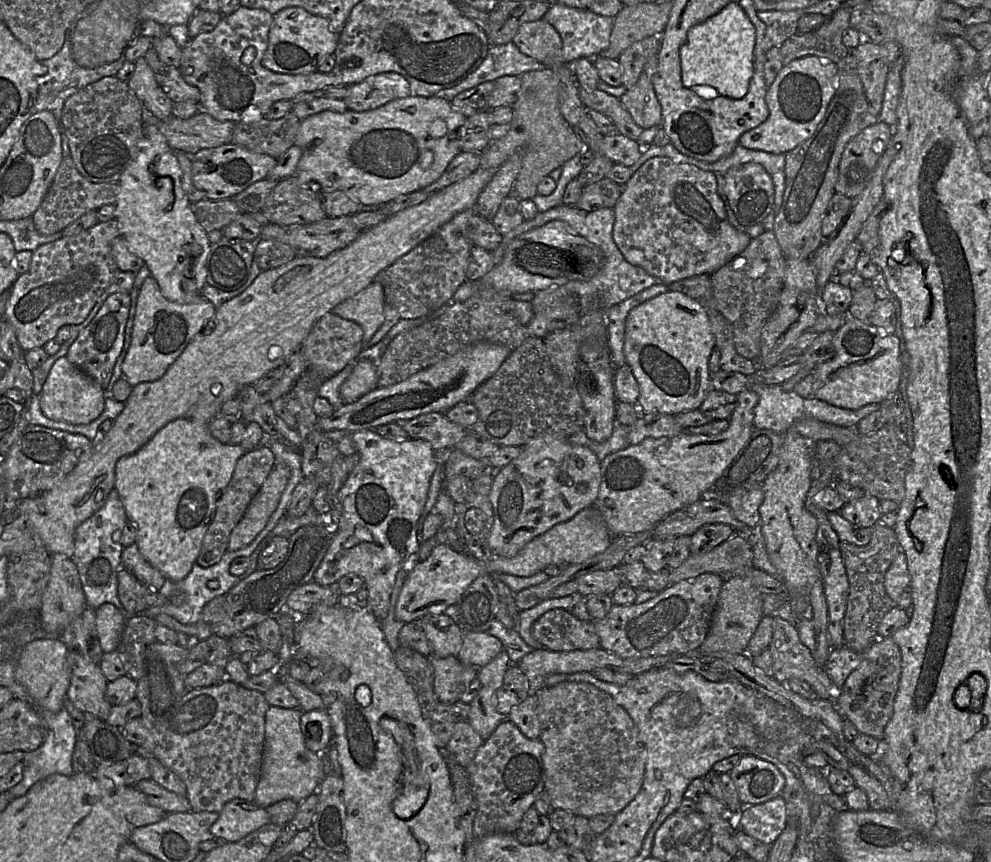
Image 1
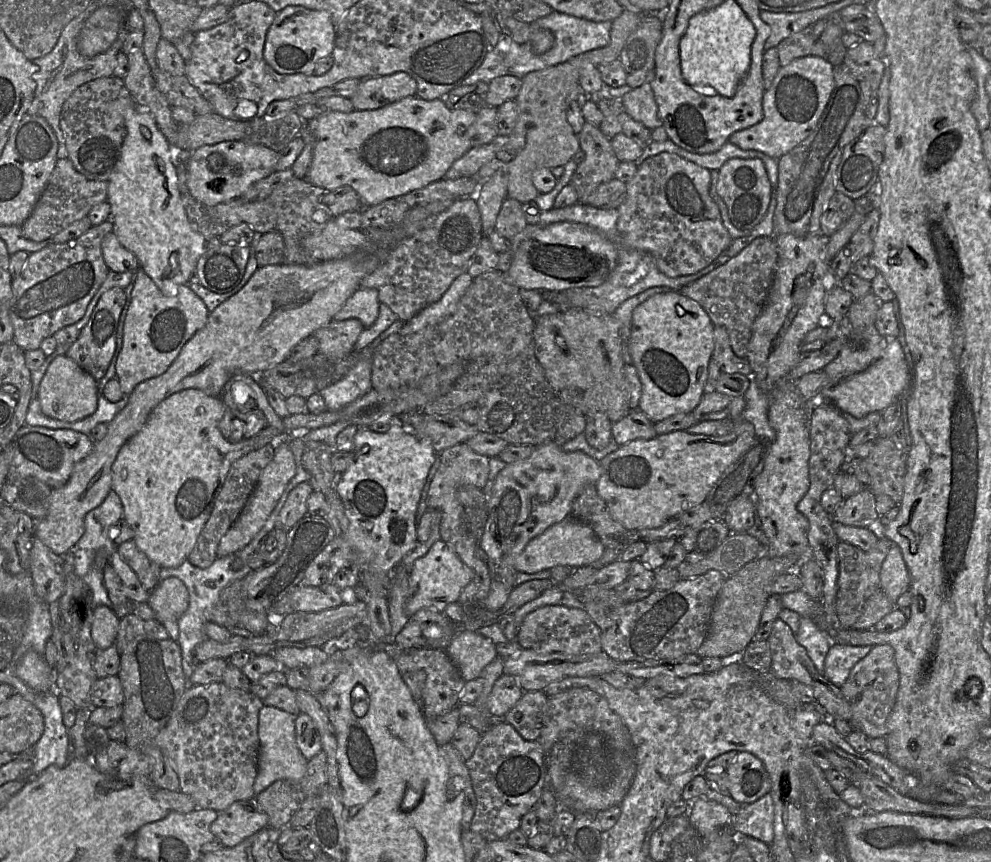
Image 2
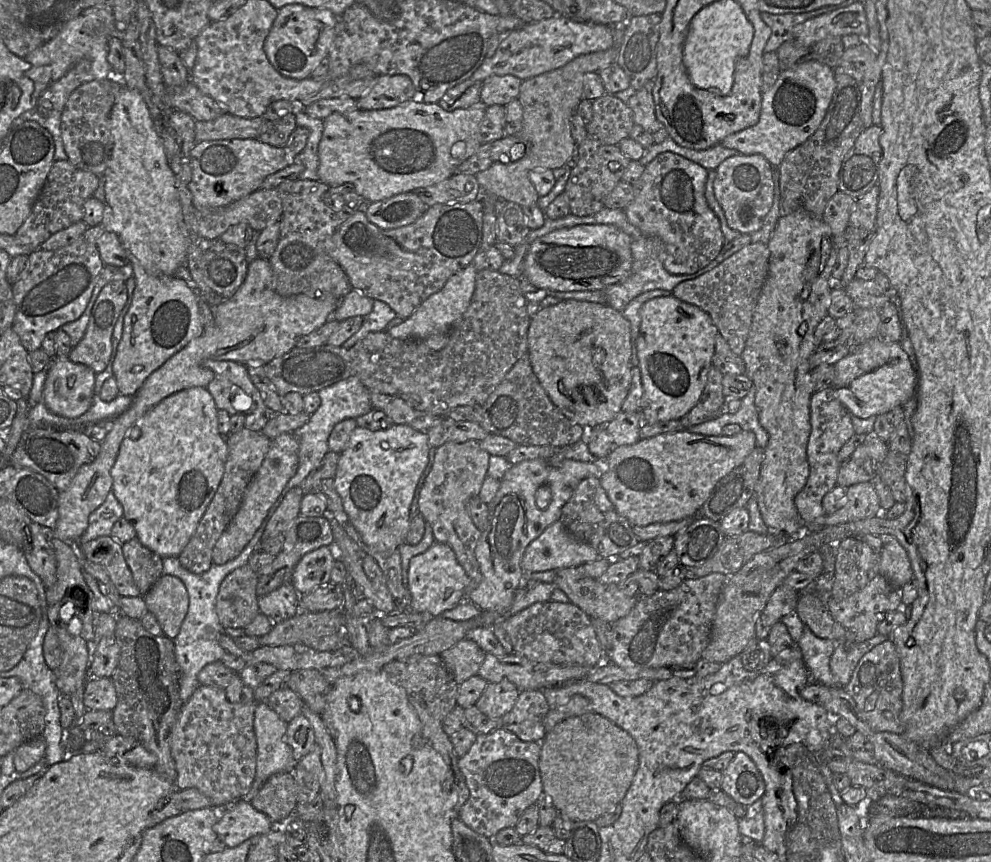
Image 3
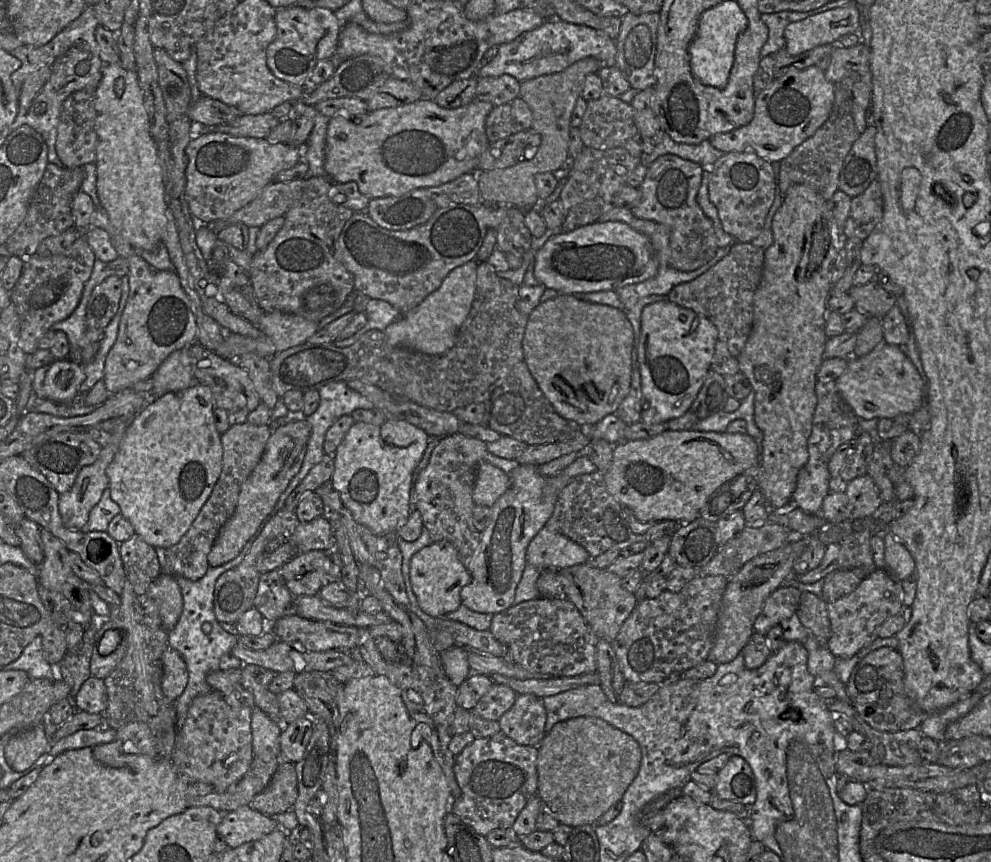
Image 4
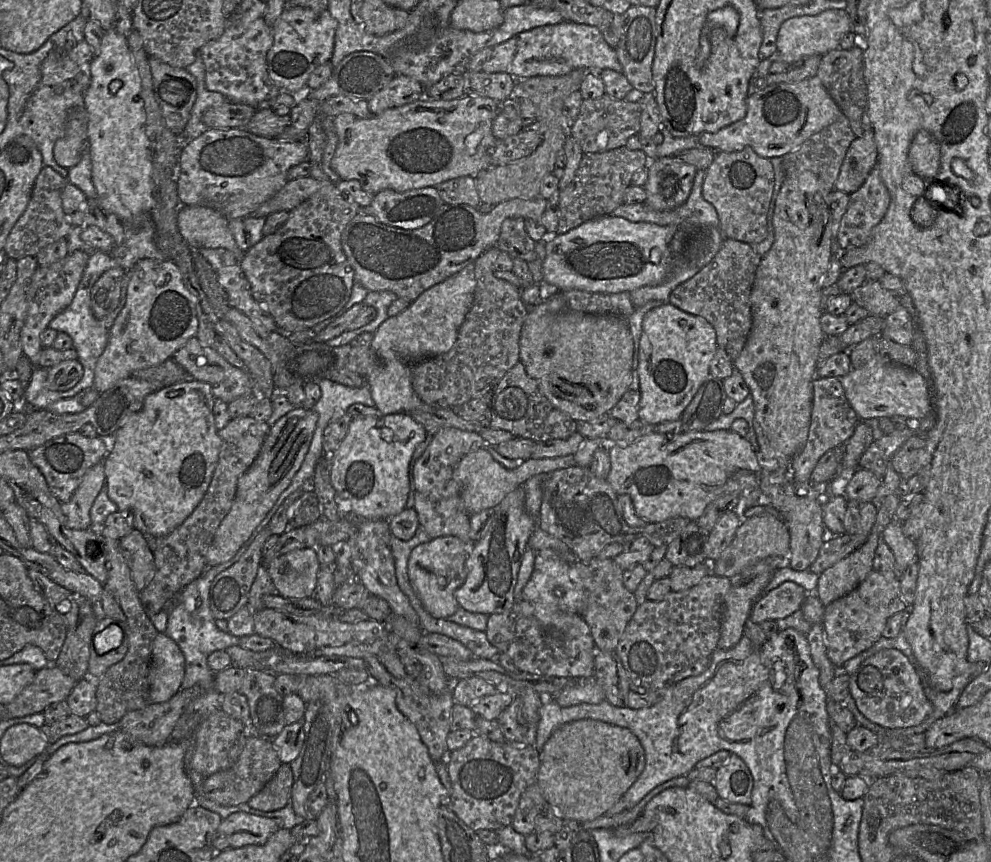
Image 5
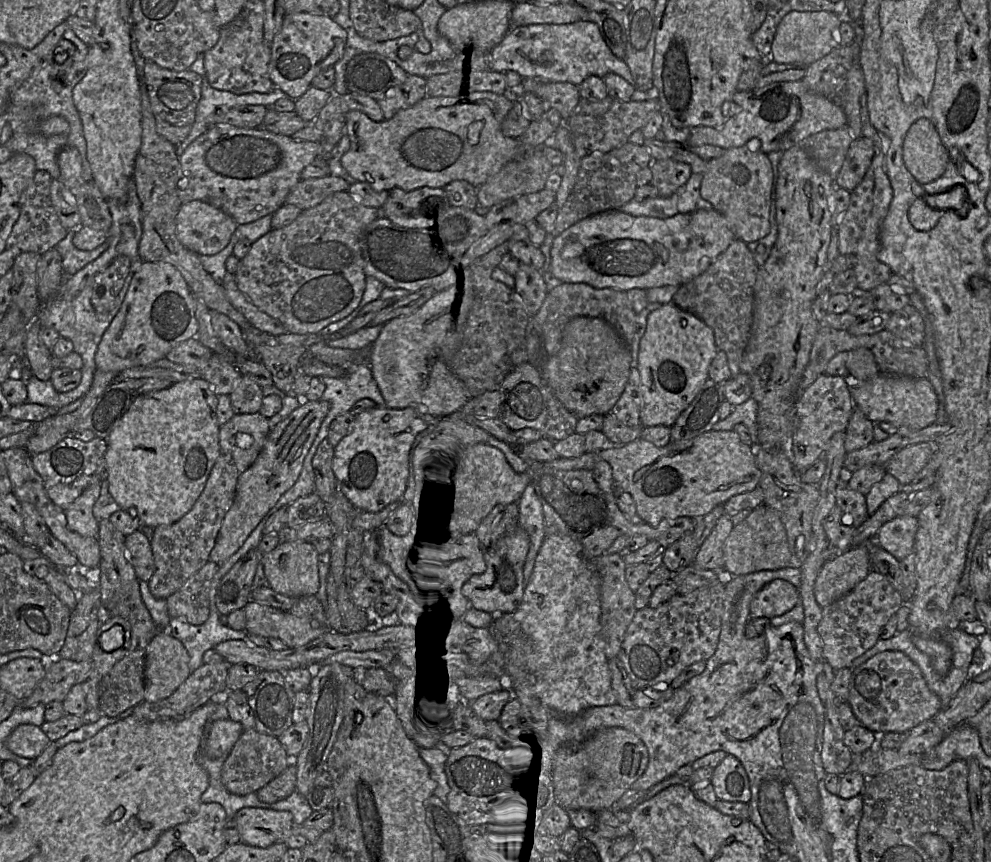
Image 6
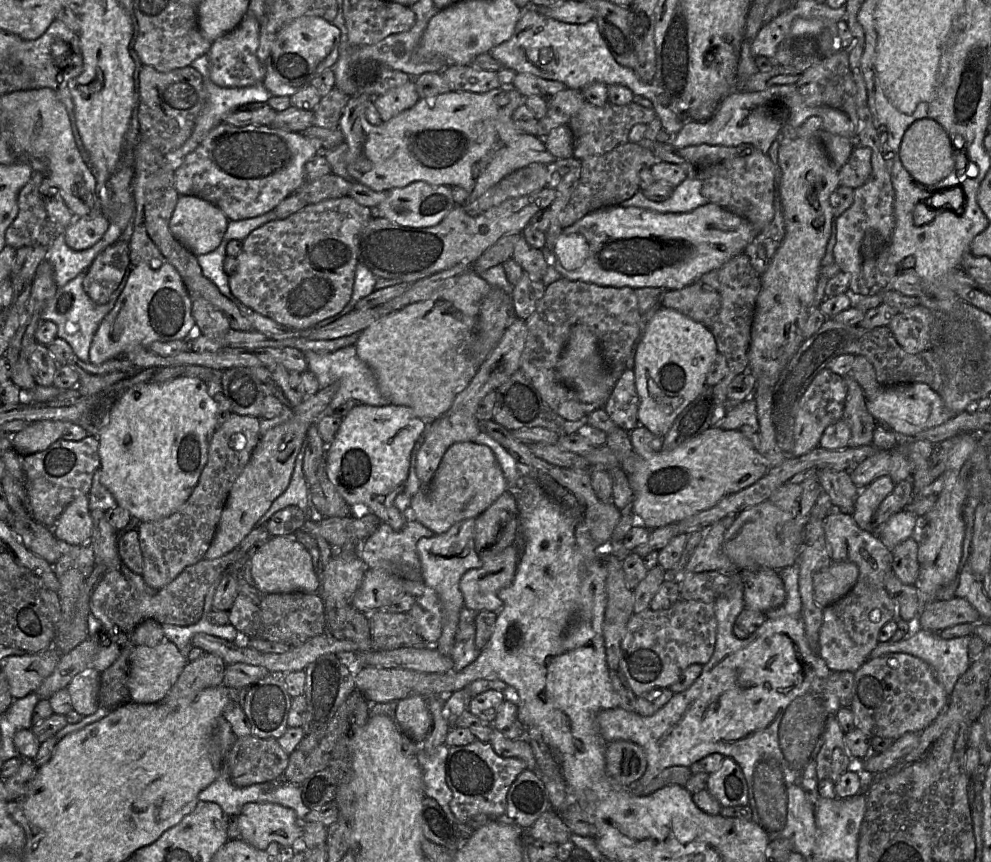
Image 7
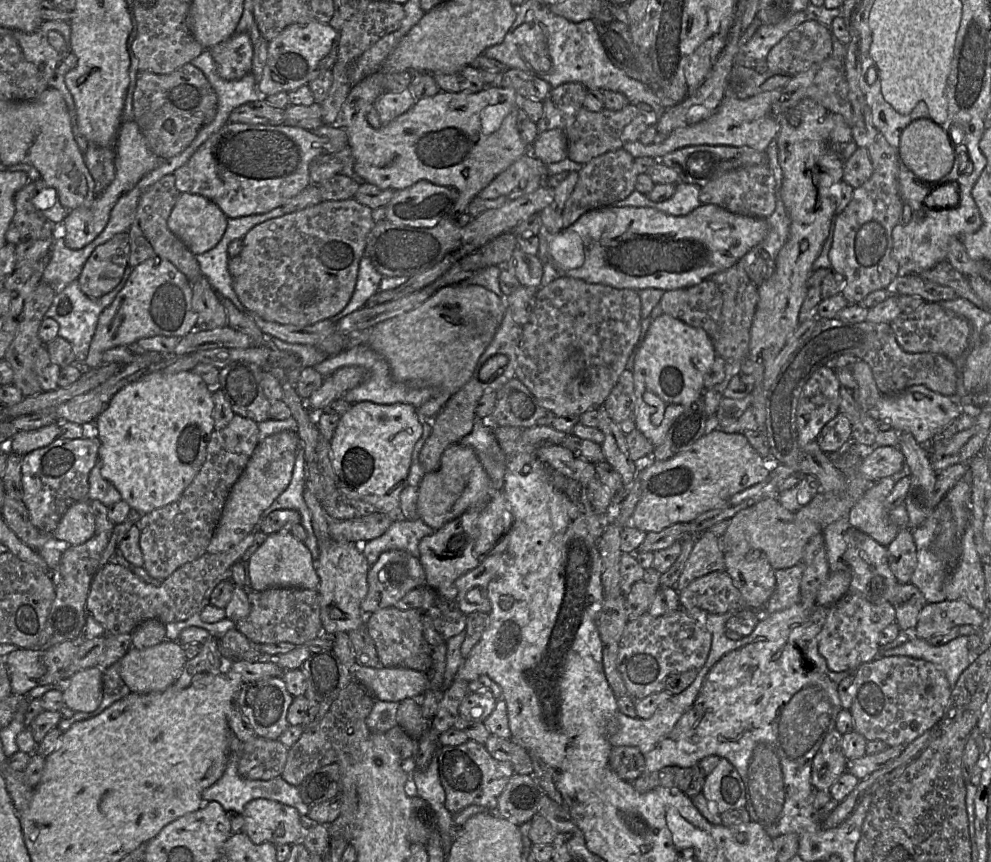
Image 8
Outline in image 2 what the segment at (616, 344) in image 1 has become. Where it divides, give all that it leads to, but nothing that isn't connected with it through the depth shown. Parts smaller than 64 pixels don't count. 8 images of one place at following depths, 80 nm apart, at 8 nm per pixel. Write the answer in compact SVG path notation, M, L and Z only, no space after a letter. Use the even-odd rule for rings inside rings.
M652 287L644 292L635 295L624 301L612 314L619 323L619 332L622 340L622 355L626 365L633 365L632 357L629 353L629 338L632 326L632 314L636 307L650 297L671 291L668 287Z

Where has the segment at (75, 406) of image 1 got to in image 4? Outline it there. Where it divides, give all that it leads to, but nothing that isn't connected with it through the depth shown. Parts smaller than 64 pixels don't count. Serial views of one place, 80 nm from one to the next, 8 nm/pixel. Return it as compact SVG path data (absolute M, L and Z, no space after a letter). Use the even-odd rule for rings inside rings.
M56 359L44 379L44 397L59 403L70 403L79 392L86 374L72 359Z

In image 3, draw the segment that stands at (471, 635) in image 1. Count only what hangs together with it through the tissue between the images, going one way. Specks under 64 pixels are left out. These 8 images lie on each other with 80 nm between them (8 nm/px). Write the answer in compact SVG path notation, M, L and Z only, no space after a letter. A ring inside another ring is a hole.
M462 639L442 652L440 657L460 686L470 677L478 674L485 655L486 653L477 643L469 639Z

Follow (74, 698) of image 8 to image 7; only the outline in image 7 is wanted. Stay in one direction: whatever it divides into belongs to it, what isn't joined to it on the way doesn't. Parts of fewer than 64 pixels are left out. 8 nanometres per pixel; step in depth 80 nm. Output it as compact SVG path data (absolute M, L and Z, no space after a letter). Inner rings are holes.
M94 668L76 675L67 686L73 710L82 716L92 715L100 708L101 673Z

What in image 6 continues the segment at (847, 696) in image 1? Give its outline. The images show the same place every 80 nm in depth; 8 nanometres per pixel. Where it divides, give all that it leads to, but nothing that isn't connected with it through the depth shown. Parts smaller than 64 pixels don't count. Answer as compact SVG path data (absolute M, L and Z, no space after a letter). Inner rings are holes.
M901 651L878 653L852 669L848 702L858 723L877 735L909 732L942 709L940 698L929 689L918 665Z

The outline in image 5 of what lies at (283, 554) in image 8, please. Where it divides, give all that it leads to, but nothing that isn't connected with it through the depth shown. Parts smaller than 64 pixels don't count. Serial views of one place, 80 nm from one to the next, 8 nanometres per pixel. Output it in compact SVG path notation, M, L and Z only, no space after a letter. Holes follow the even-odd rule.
M314 547L293 550L266 564L279 595L285 598L313 597L320 563Z

